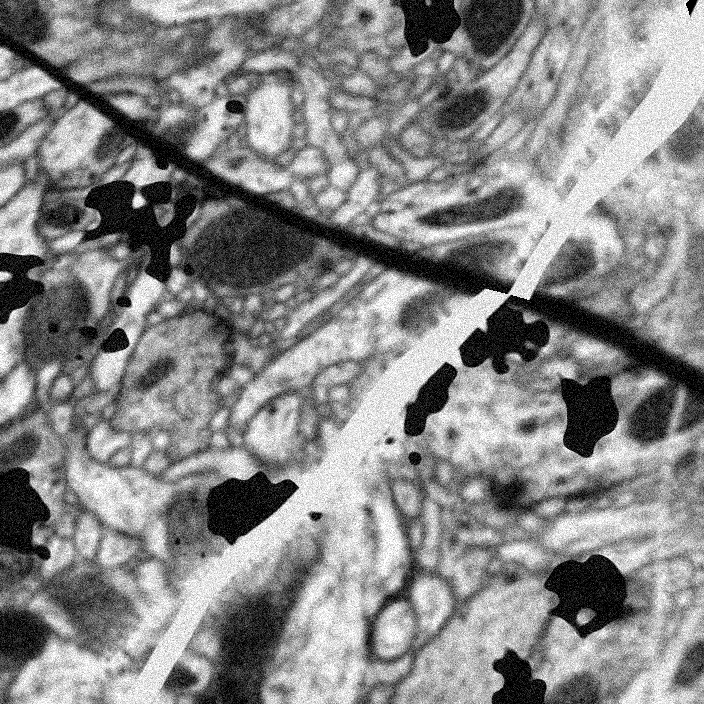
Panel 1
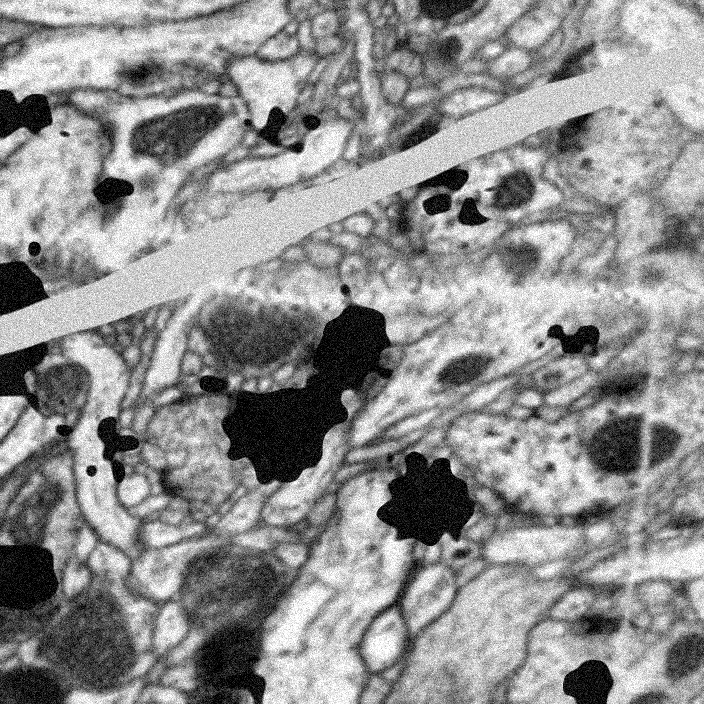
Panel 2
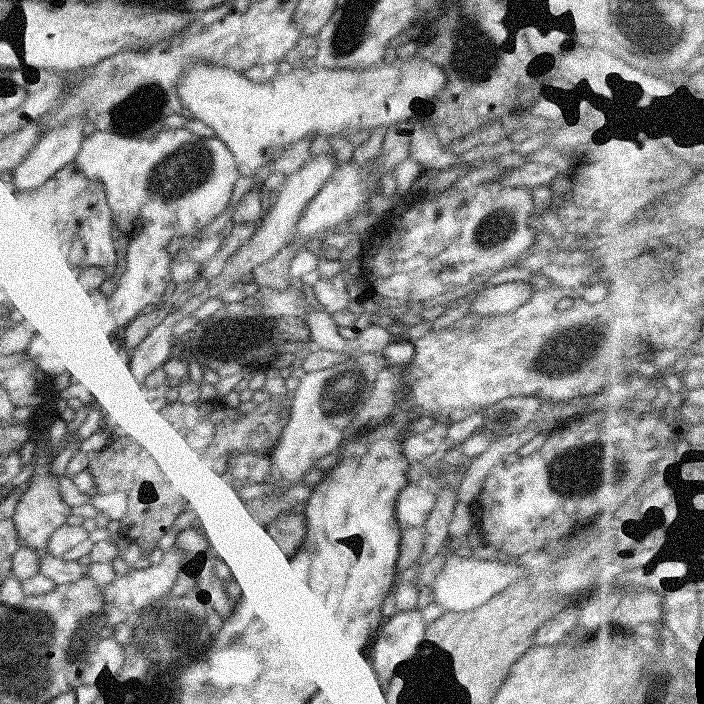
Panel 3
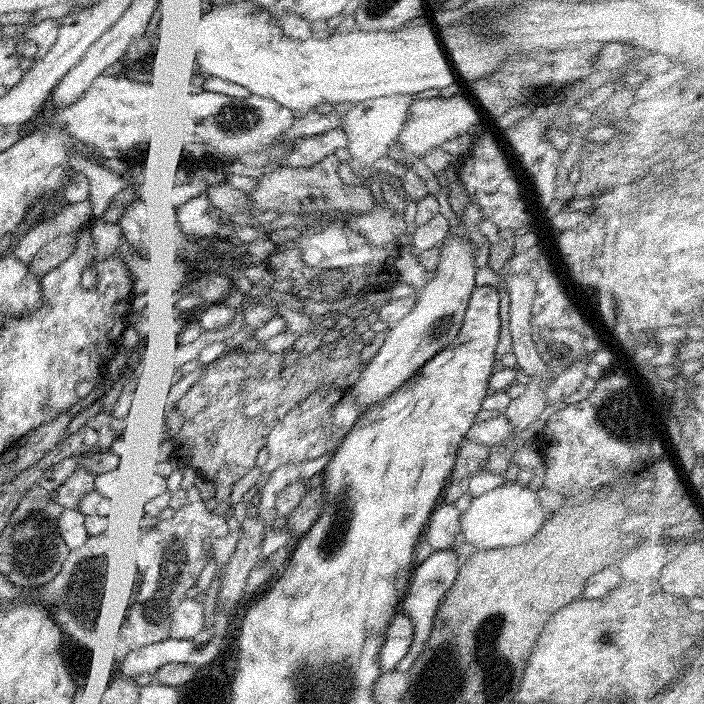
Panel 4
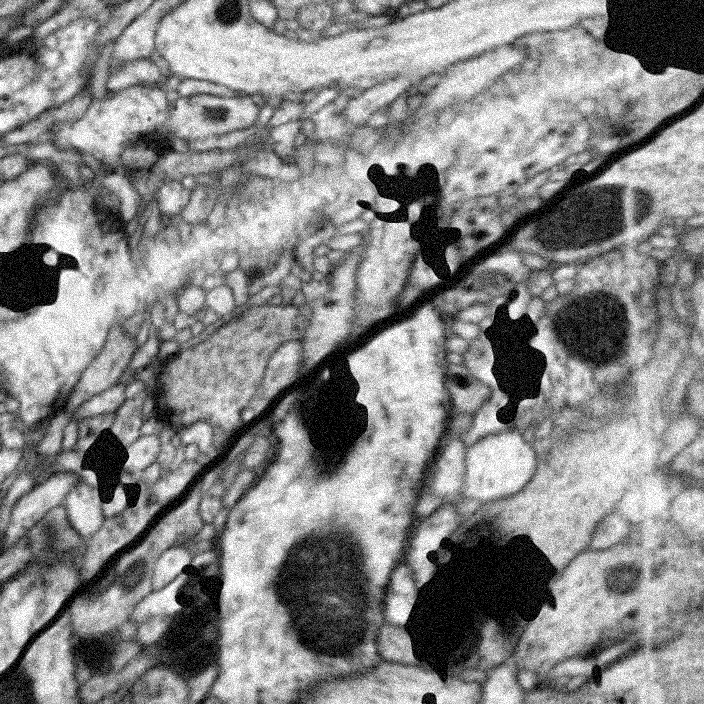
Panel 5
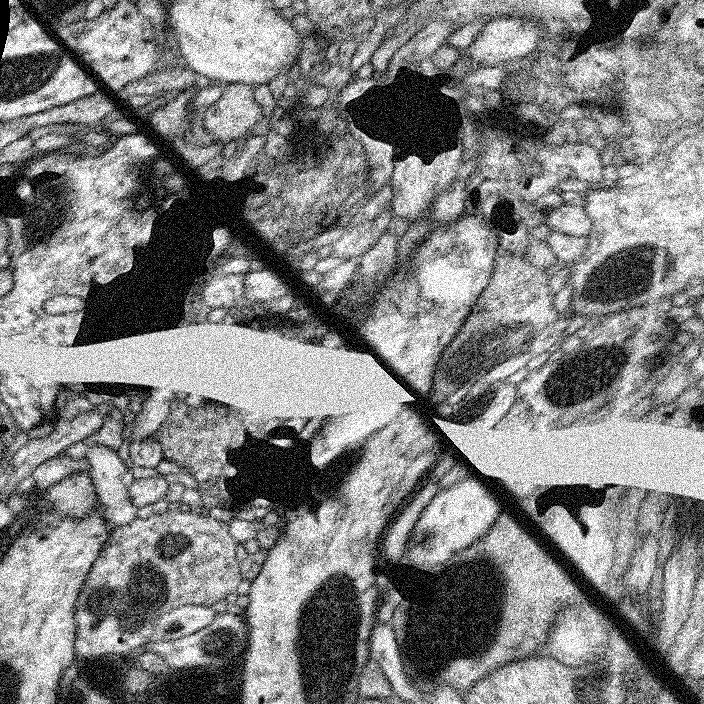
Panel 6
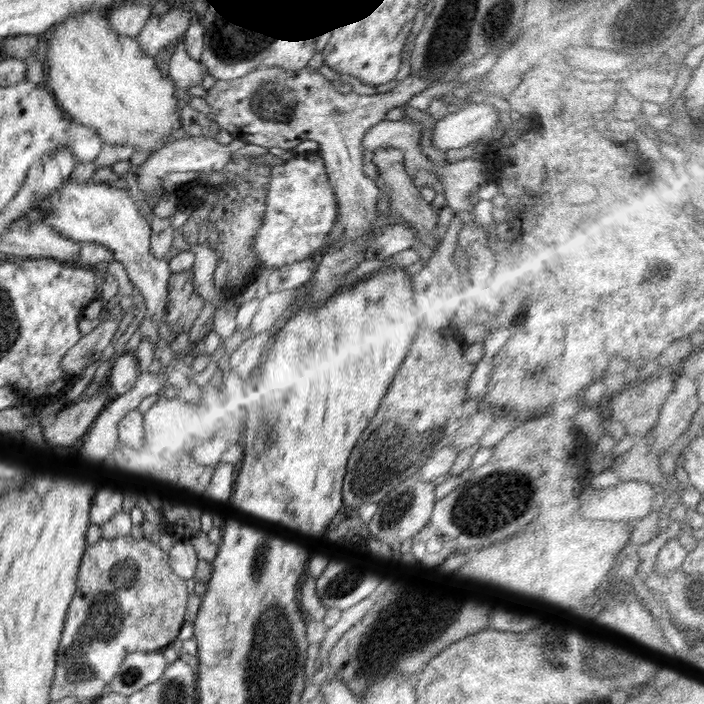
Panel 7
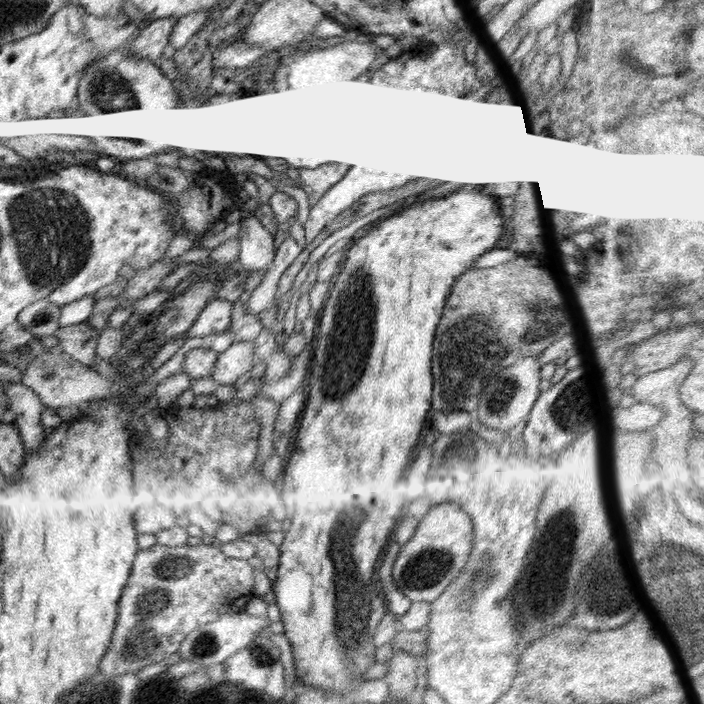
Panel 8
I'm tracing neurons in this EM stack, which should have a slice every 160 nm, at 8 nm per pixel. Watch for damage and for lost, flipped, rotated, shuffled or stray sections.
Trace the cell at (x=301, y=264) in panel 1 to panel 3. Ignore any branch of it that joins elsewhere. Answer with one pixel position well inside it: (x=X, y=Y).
(x=246, y=333)

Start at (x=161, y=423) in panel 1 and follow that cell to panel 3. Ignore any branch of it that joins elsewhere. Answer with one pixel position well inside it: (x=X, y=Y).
(x=192, y=441)

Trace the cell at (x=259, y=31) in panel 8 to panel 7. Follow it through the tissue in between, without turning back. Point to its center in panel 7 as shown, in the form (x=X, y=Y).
(x=203, y=154)

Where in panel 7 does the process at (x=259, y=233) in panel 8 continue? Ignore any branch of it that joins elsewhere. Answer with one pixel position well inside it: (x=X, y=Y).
(x=96, y=214)

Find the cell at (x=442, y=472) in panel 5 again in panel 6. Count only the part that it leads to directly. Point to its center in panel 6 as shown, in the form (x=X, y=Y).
(x=400, y=531)

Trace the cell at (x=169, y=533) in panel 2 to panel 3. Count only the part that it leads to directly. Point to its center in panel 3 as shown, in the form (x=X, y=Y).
(x=64, y=573)

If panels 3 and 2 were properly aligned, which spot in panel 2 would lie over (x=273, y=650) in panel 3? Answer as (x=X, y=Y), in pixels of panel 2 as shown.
(x=336, y=577)

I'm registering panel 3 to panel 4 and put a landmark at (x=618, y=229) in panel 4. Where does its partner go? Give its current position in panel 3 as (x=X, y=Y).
(x=626, y=257)

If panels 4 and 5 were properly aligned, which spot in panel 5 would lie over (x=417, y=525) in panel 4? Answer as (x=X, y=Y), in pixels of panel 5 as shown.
(x=435, y=466)

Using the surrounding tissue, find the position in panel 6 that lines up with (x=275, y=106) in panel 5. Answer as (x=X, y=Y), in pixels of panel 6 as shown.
(x=297, y=102)

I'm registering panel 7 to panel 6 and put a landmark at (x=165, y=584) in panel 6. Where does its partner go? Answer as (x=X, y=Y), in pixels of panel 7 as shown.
(x=122, y=626)

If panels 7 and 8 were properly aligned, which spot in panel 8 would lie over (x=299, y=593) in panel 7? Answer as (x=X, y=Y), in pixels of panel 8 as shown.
(x=384, y=574)

